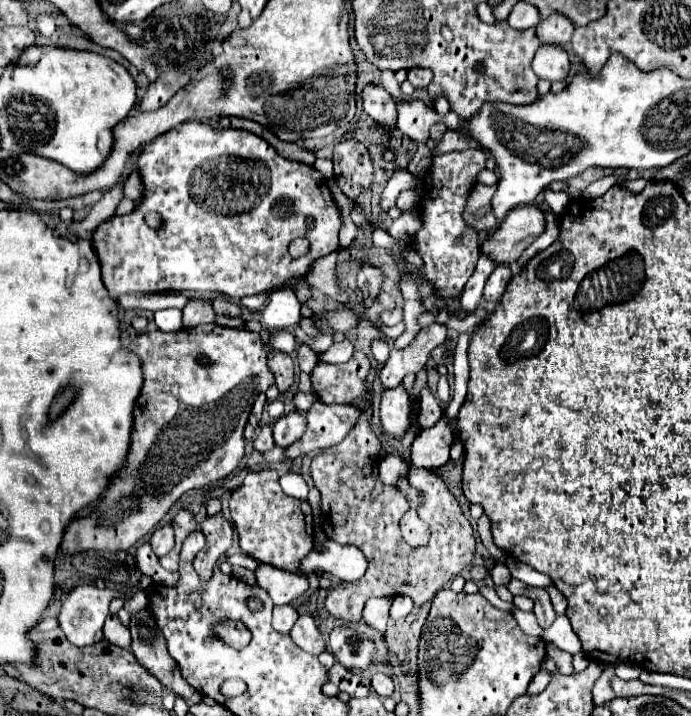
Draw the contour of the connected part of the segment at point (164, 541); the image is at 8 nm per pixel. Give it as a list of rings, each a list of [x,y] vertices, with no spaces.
[[[163,525],[163,527],[157,527],[155,533],[151,535],[151,545],[163,545],[163,555],[167,555],[173,545],[175,545],[175,537],[173,537],[173,527],[171,525]]]

